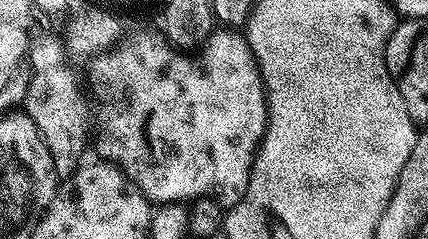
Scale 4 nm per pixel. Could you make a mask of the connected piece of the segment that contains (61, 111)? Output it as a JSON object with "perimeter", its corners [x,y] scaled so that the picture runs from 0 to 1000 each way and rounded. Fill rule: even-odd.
{"perimeter":[[[93,146],[68,167],[63,251],[72,318],[51,427],[51,464],[84,523],[112,607],[124,699],[147,753],[161,749],[189,686],[187,657],[210,582],[210,536],[206,540],[203,418],[182,356],[185,310],[180,322],[159,272],[159,213],[152,184],[136,155],[133,163],[121,146]]]}

